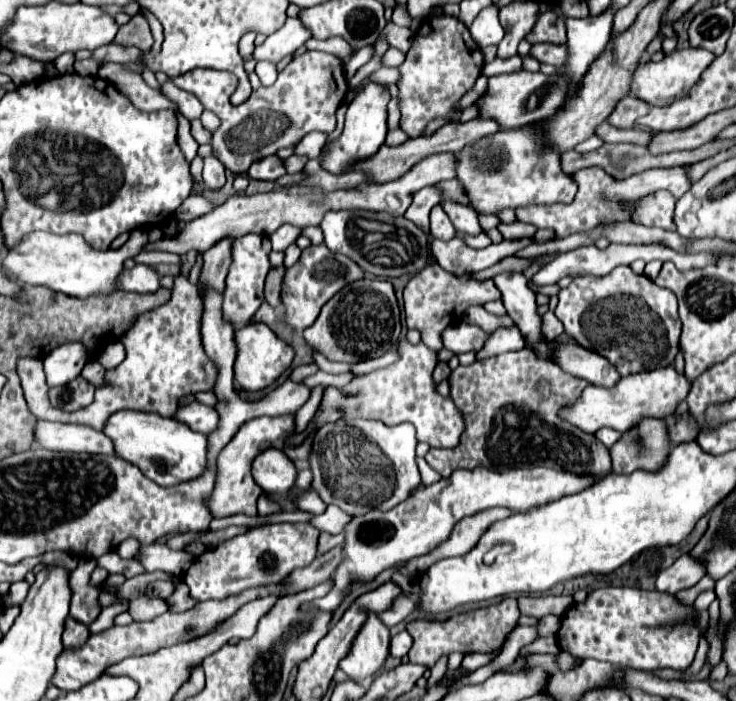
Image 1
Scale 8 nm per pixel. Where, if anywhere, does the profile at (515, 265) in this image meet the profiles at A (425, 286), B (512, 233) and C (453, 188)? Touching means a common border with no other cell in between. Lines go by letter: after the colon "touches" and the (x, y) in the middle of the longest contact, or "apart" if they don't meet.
A: touches (479, 280)
B: apart
C: apart

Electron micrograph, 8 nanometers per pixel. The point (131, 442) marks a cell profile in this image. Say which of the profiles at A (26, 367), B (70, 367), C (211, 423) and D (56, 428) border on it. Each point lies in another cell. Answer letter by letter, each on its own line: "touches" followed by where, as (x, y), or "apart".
A: touches (138, 411)
B: apart
C: touches (190, 427)
D: touches (112, 441)

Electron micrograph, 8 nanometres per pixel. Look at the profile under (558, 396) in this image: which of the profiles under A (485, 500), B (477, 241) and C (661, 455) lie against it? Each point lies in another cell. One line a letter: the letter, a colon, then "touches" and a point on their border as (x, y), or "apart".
A: touches (521, 467)
B: apart
C: touches (611, 459)

